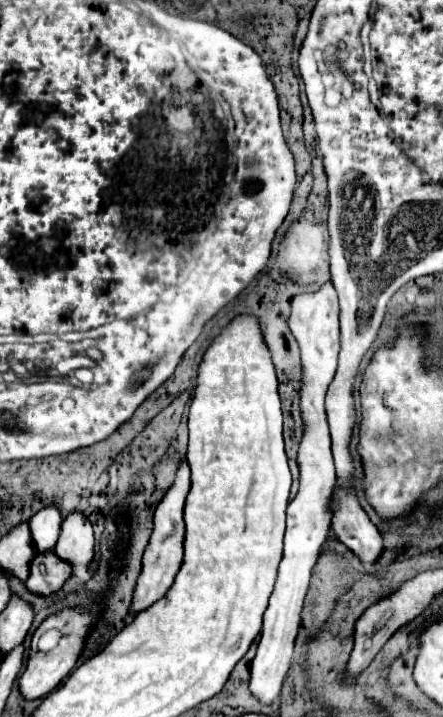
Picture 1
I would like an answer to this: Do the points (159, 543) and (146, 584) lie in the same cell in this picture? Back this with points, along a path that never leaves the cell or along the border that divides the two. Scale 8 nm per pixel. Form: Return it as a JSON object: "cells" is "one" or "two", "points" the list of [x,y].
{"cells":"one","points":[[147,579]]}

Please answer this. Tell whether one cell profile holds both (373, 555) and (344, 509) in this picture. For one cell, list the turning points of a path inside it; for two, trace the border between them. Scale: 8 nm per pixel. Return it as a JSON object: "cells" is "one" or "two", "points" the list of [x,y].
{"cells":"one","points":[[362,532]]}

